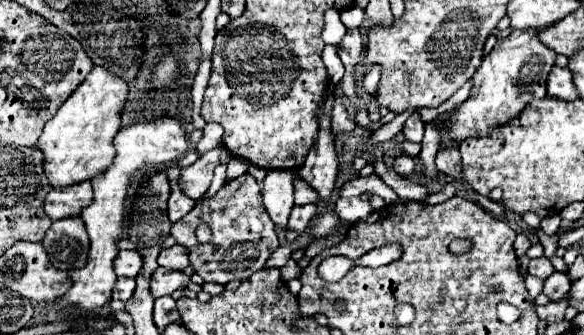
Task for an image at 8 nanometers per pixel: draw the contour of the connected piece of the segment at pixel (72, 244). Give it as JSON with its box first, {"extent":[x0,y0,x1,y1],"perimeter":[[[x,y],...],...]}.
{"extent":[42,217,88,271],"perimeter":[[[80,217],[54,221],[46,231],[42,245],[52,261],[62,271],[84,265],[88,257],[88,235]]]}

